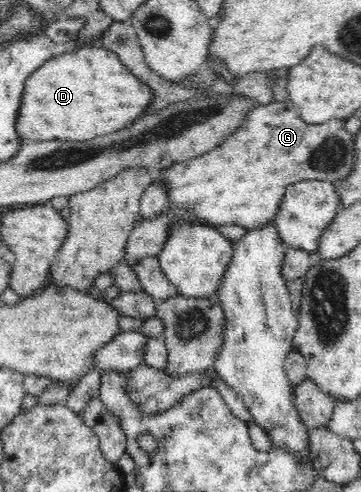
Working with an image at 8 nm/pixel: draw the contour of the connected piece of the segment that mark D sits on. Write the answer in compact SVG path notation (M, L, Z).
M76 48L48 58L26 78L16 132L24 142L92 140L138 120L152 104L152 98L154 93L150 87L128 70L112 50Z

